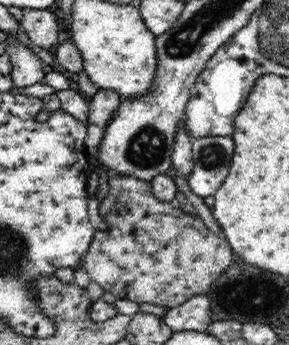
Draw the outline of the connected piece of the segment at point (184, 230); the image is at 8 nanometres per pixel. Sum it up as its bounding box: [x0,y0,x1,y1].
[83,174,232,309]

